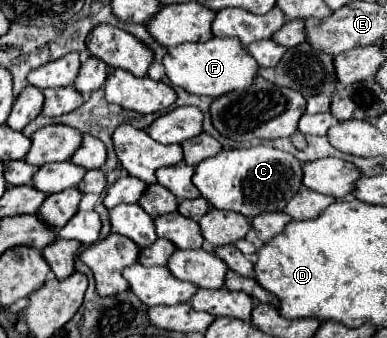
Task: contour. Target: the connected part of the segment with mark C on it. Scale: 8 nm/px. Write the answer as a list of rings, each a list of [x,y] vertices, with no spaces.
[[[257,145],[249,149],[221,151],[215,157],[201,161],[195,167],[191,181],[211,207],[243,213],[247,219],[251,219],[259,213],[281,211],[287,201],[301,191],[301,177],[301,163],[293,155],[267,145]]]

